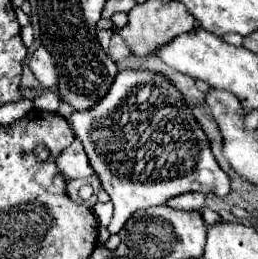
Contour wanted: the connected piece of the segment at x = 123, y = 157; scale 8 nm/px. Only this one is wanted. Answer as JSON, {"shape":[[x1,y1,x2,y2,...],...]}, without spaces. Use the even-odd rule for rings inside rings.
{"shape":[[120,71,102,101,90,109,74,111,68,123,82,141,102,189,114,203,110,233,118,233,132,213,166,205,176,195,192,191,208,195,212,191,226,197,230,193,228,175,210,153,206,135,176,87,158,73]]}

